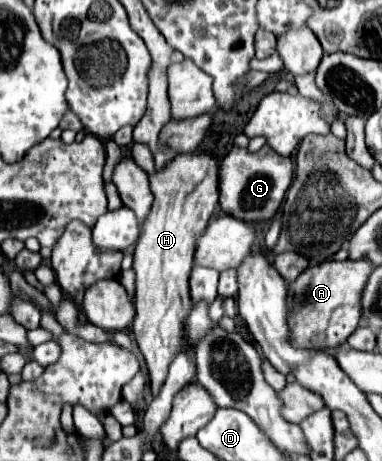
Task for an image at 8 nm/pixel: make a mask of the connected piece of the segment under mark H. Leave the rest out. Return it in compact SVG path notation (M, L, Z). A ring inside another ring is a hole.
M202 152L180 154L166 170L150 176L150 190L154 194L154 206L134 252L136 318L132 326L150 372L152 394L156 396L168 374L170 362L178 350L182 350L182 328L192 308L188 288L196 242L218 206L218 164L212 156Z

